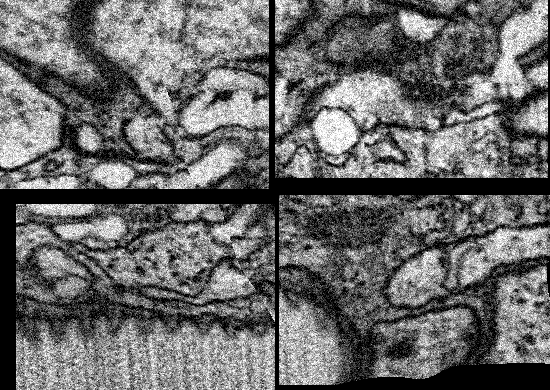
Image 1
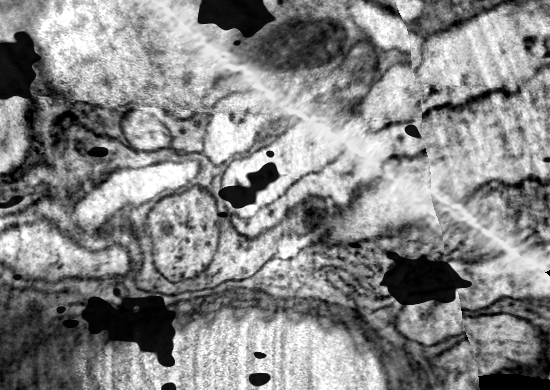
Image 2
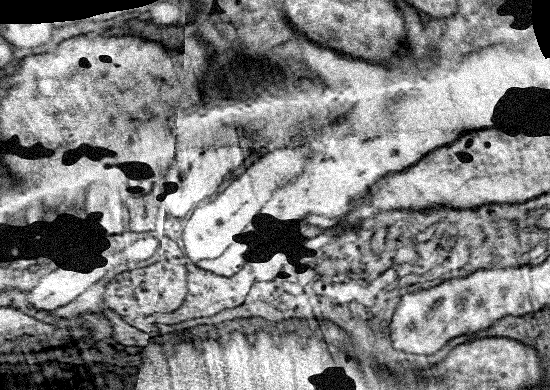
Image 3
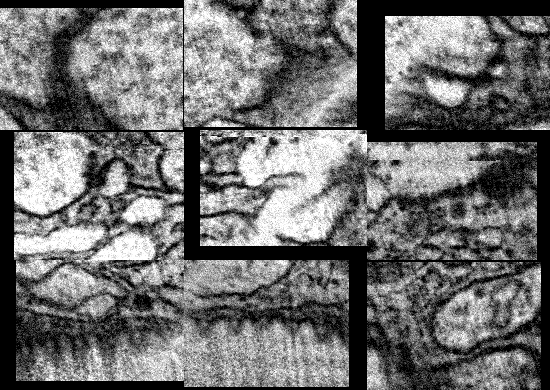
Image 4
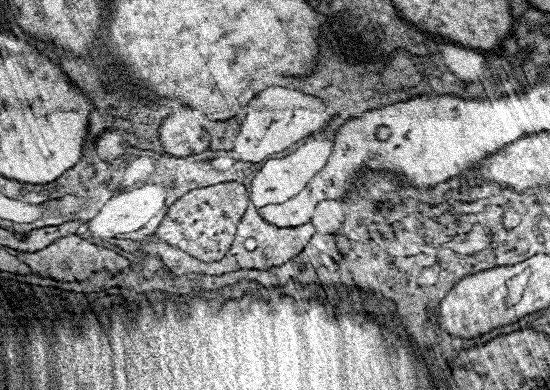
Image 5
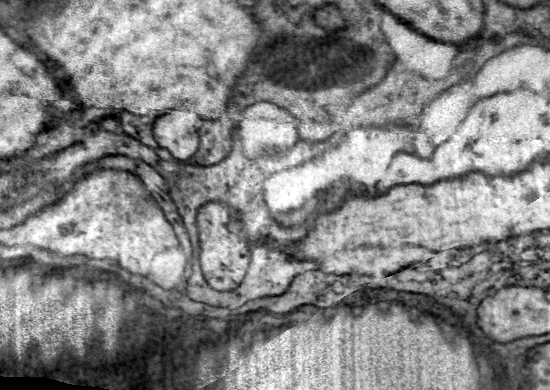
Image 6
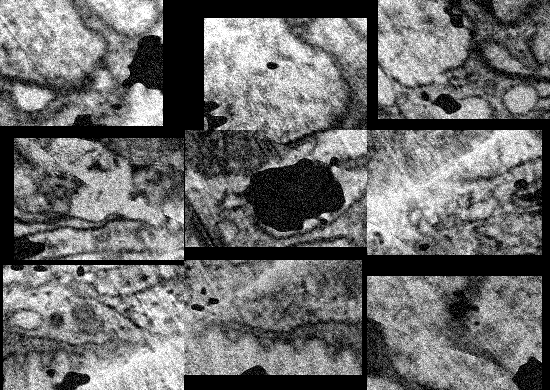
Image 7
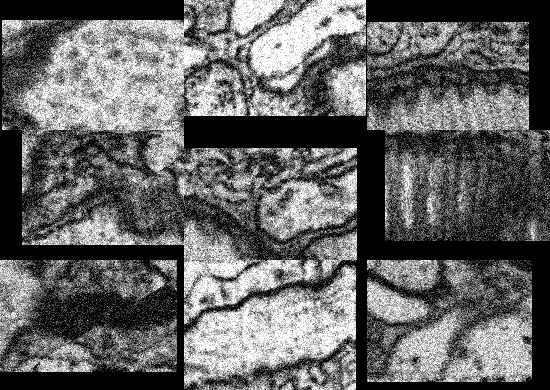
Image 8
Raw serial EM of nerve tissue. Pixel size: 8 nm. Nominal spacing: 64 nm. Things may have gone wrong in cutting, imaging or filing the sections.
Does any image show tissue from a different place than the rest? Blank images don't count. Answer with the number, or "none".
none

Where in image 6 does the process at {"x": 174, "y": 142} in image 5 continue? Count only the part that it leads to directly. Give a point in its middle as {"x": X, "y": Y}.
{"x": 180, "y": 138}

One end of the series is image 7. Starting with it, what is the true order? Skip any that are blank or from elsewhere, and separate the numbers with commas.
7, 1, 4, 5, 3, 2, 8, 6

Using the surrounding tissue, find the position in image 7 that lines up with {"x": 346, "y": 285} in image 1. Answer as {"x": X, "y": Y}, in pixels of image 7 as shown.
{"x": 228, "y": 215}

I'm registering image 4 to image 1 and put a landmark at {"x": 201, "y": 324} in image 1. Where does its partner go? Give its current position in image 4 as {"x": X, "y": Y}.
{"x": 206, "y": 319}

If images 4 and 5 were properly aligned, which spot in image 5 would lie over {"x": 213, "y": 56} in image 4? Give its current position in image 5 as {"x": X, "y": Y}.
{"x": 275, "y": 27}

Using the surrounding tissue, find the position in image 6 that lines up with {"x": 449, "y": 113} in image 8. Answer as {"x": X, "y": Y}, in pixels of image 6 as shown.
{"x": 313, "y": 334}

